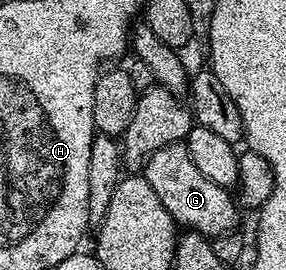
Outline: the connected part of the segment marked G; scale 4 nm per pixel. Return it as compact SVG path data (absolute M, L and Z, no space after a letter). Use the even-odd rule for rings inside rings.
M183 142L155 150L143 165L143 175L151 182L151 190L155 190L159 202L167 206L167 214L171 214L174 224L182 229L212 238L238 227L239 204L234 193L223 186L215 186L211 178L203 178L195 162L191 162L191 154Z

